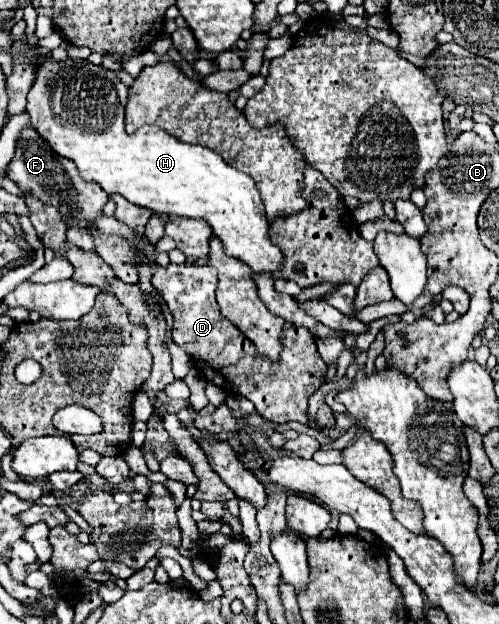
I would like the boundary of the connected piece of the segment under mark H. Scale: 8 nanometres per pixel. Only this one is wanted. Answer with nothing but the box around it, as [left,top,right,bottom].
[27,56,283,274]

